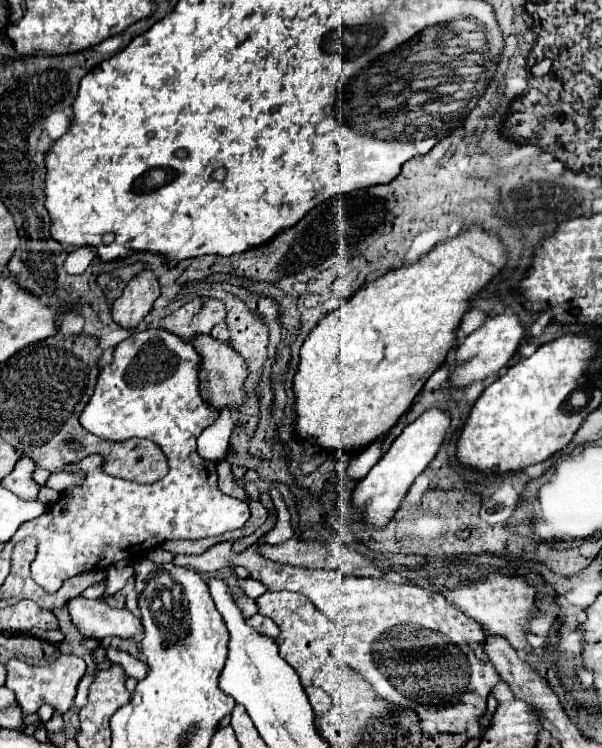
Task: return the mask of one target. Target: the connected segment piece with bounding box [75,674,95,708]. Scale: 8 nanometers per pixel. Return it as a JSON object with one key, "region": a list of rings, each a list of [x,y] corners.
{"region":[[[95,674],[85,676],[85,678],[83,678],[83,682],[79,684],[79,690],[77,690],[77,696],[75,696],[75,706],[77,706],[77,708],[83,708],[83,706],[85,706],[87,688],[89,688],[89,684],[91,684],[91,680],[93,680],[93,678],[95,678]]]}

